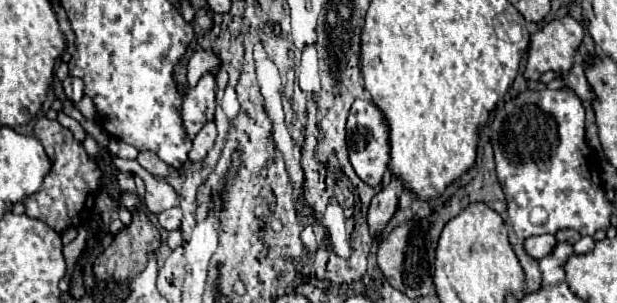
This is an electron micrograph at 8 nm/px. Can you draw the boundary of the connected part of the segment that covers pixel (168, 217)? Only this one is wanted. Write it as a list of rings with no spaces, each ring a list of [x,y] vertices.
[[[169,208],[165,212],[159,214],[159,224],[165,228],[165,230],[179,230],[179,224],[181,224],[181,208]]]

